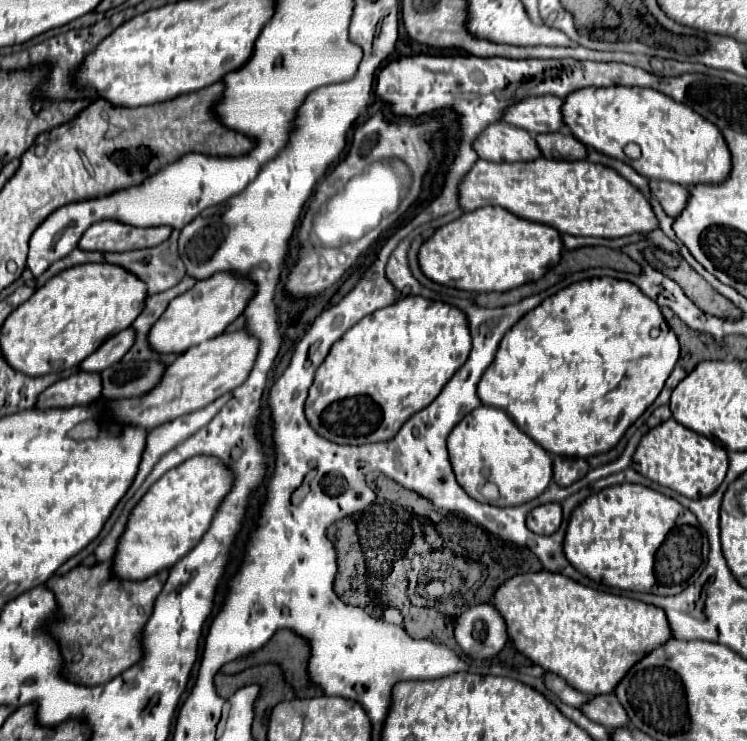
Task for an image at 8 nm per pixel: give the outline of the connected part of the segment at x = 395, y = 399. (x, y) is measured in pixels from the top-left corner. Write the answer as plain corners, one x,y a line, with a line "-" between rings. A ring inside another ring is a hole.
417,295
403,297
389,307
363,317
331,347
329,355
315,373
305,415
311,427
333,443
365,445
389,441
413,413
427,407
441,393
453,373
467,361
469,353
471,333
467,317
461,309

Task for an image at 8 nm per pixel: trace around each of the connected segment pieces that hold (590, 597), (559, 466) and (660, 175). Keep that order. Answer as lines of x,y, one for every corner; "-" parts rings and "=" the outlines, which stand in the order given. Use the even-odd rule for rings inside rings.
549,571
513,577
511,581
507,581
507,585
501,585
497,589
493,605
499,609
499,613
503,613
503,619
507,613
509,637
521,653
525,653
533,663
541,665
543,669
563,677
577,691
589,695
615,693
619,681
629,673
633,665
637,665
645,655
673,639
673,631
663,609
623,595
597,591
565,575
=
555,457
553,459
553,481
561,487
573,485
583,475
587,475
589,463
585,459
571,459
571,457
=
587,87
565,99
563,113
565,125
579,141
629,163
647,179
691,187
699,183
723,183
731,173
731,153
721,129
689,105
681,105
659,91
645,87
-
627,143
641,147
639,159
629,159
623,153

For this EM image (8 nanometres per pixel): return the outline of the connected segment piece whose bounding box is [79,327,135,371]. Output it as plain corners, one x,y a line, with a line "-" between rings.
123,329
119,331
115,337
107,339
95,353
91,353
91,357
87,357
79,367
83,371
103,371
115,363
121,361
121,357
133,347
135,343
135,329

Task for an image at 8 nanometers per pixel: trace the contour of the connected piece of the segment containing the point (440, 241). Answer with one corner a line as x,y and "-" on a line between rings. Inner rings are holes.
481,207
439,227
419,251
421,271
435,283
471,291
509,291
541,279
561,259
563,237
549,225
521,219
503,207

